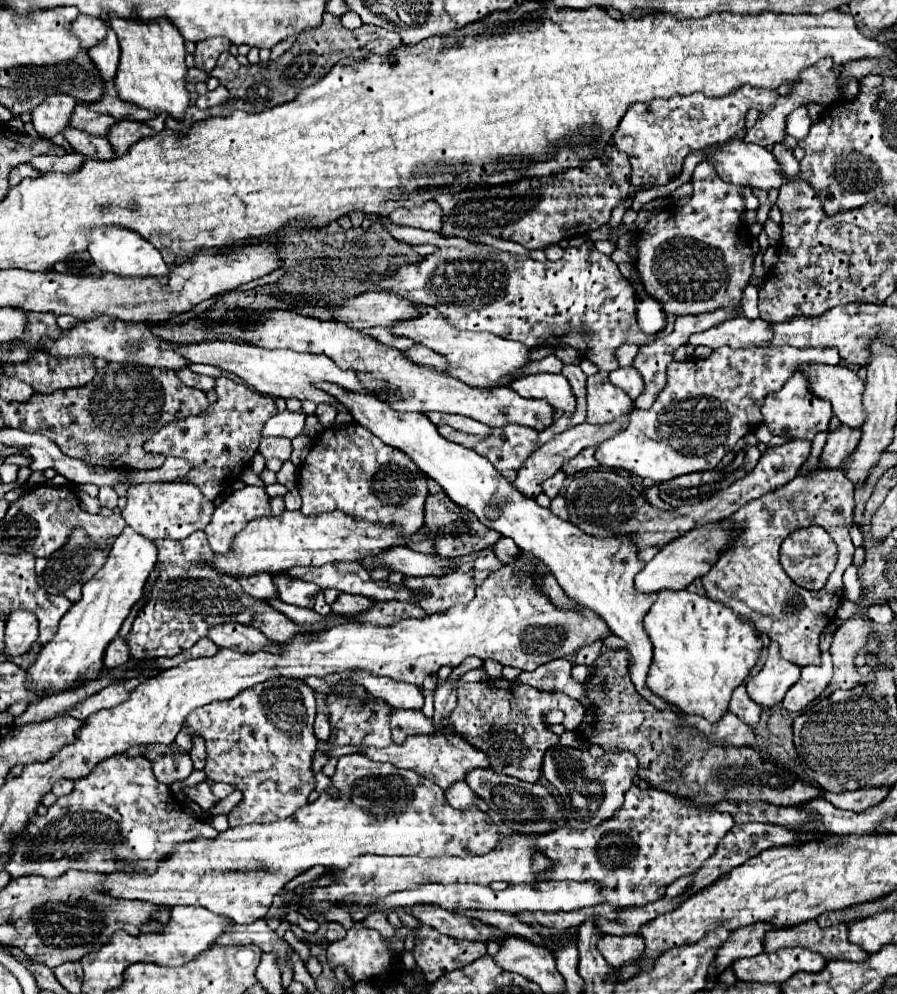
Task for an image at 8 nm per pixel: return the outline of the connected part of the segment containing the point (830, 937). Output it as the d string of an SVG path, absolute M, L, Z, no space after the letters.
M807 920L803 924L773 930L765 936L765 952L777 952L781 948L807 948L811 952L819 952L825 960L853 960L865 962L869 954L859 946L851 944L847 924L835 924L827 928L819 928L817 920Z

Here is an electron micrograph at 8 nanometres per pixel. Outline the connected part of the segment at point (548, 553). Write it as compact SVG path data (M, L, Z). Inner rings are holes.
M321 382L319 388L323 388L327 394L335 396L355 418L357 424L363 424L367 430L371 430L377 438L381 438L385 444L403 450L415 464L427 472L429 478L433 478L445 494L459 506L471 510L485 526L497 530L503 536L509 536L515 540L515 544L523 550L533 554L537 560L541 560L557 578L565 594L575 600L577 604L593 610L607 628L625 640L625 650L631 656L629 662L629 676L637 688L637 692L655 708L659 710L671 710L675 712L687 726L699 730L707 740L713 740L717 744L725 746L755 746L755 734L739 716L733 712L725 712L719 722L707 722L701 716L695 714L683 714L673 704L667 704L663 698L653 694L647 684L647 672L651 666L651 654L653 646L649 638L643 632L643 618L649 612L651 604L655 602L655 594L635 594L633 578L643 568L643 564L637 560L637 548L629 538L593 538L585 532L581 532L577 526L571 526L569 522L555 516L549 508L541 508L533 498L523 496L505 476L501 476L483 456L479 456L475 450L459 446L455 442L445 440L435 424L425 416L417 412L397 412L387 402L381 402L375 396L365 396L357 392L347 392L335 384ZM493 508L499 510L497 518L489 518L487 512Z

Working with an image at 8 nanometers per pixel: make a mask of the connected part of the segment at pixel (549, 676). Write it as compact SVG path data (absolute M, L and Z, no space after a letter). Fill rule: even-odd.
M565 658L551 660L533 672L521 672L517 682L547 692L563 692L575 700L583 700L583 694L587 694L587 688L583 688L581 682L571 678L571 662Z

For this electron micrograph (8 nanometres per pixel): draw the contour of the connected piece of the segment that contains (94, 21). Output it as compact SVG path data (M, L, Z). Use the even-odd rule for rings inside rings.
M79 14L77 20L75 20L73 26L71 26L71 32L73 32L75 36L79 36L83 48L91 48L91 46L99 44L99 42L107 36L109 26L107 26L107 22L103 22L101 18L93 18L93 16L83 16L83 14Z

